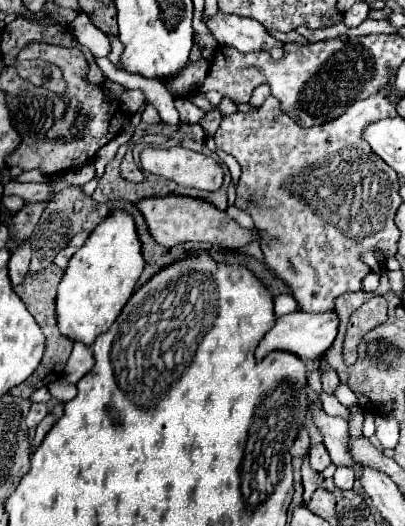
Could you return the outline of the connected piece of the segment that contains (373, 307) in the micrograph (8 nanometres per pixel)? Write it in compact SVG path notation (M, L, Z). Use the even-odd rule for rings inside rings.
M373 296L369 302L365 302L347 324L347 336L345 336L345 364L351 366L357 362L357 346L361 344L363 336L383 324L387 320L387 302L381 296Z

